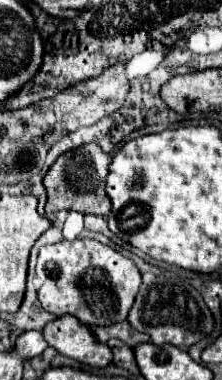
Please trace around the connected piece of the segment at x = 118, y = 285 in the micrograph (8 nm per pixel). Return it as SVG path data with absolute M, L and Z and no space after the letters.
M95 239L61 241L41 247L37 259L37 277L41 281L37 297L45 311L57 317L69 313L89 327L105 327L127 319L141 285L137 265L129 257Z

